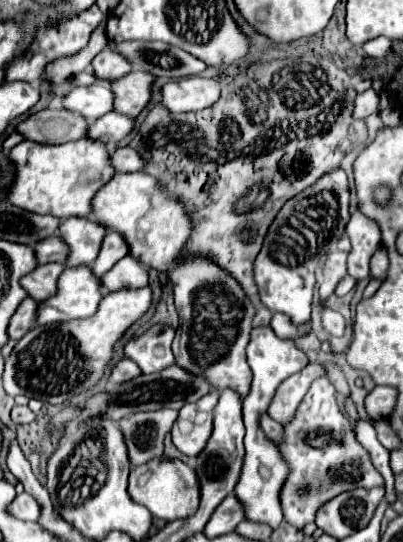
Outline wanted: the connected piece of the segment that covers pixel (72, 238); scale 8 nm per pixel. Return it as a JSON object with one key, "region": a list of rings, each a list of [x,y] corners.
{"region":[[[66,218],[60,222],[58,232],[68,246],[68,258],[64,266],[76,268],[90,266],[90,262],[94,262],[98,256],[98,246],[102,244],[102,238],[108,230],[94,226],[94,222],[86,218]]]}

